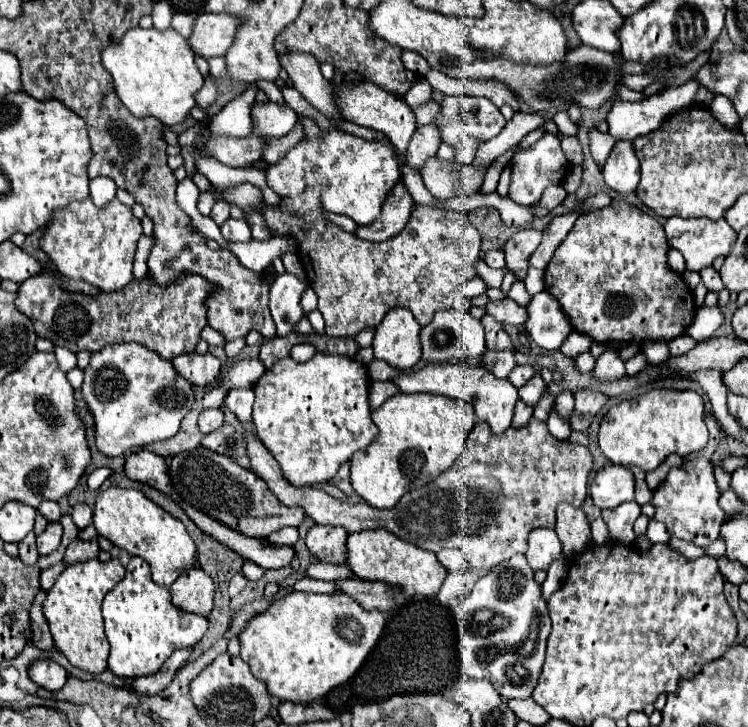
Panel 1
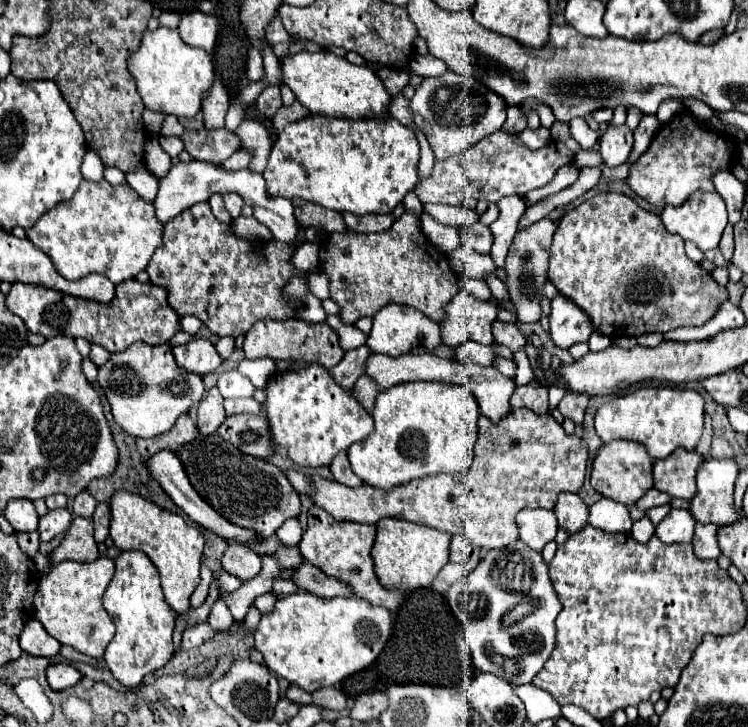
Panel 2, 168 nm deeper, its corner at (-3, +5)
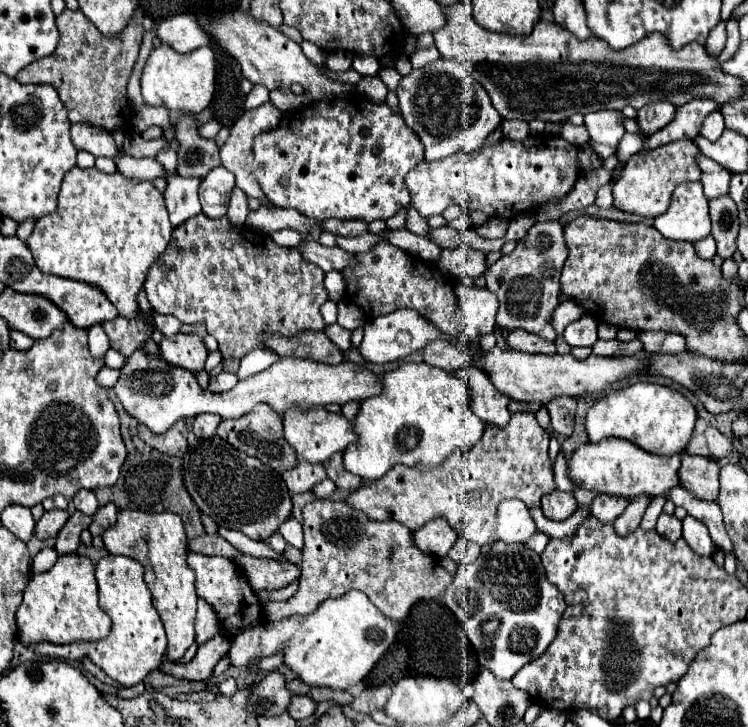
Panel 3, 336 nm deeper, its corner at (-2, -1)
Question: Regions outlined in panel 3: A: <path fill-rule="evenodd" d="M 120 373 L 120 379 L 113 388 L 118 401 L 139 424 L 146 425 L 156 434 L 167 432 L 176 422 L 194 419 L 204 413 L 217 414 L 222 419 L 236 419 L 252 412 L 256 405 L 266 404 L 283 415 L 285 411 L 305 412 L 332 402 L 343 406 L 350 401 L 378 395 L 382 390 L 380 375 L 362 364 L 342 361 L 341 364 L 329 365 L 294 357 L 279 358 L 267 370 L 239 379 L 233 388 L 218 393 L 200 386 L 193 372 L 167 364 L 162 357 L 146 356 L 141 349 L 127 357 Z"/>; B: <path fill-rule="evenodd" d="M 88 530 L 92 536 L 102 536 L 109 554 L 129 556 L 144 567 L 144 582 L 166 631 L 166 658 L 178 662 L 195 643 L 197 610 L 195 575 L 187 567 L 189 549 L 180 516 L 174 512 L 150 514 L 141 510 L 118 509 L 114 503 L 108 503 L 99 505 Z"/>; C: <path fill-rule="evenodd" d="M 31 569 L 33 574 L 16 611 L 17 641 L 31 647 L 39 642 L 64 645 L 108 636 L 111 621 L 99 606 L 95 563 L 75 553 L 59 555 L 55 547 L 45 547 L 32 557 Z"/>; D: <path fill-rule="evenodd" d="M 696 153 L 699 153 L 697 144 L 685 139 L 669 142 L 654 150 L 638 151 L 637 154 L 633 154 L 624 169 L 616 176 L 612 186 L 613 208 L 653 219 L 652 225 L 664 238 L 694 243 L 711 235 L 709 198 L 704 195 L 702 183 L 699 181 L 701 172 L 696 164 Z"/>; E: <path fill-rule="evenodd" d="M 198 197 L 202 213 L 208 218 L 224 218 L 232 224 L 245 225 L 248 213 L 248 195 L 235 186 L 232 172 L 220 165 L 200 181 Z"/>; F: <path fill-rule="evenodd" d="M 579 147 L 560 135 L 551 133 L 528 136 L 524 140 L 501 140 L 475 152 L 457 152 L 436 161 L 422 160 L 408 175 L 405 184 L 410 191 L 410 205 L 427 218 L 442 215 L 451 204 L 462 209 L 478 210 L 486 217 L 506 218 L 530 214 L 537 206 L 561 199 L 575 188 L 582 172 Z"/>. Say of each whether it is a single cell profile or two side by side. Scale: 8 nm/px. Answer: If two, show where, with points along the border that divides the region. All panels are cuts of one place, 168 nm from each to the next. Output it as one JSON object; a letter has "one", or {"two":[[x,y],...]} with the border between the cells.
{"A":"one","B":{"two":[[119,509],[116,521],[100,534]]},"C":{"two":[[59,555],[48,569],[33,573]]},"D":{"two":[[698,181],[688,180],[682,182],[671,193],[667,210],[653,219]]},"E":{"two":[[234,185],[228,197],[227,216]]},"F":"one"}

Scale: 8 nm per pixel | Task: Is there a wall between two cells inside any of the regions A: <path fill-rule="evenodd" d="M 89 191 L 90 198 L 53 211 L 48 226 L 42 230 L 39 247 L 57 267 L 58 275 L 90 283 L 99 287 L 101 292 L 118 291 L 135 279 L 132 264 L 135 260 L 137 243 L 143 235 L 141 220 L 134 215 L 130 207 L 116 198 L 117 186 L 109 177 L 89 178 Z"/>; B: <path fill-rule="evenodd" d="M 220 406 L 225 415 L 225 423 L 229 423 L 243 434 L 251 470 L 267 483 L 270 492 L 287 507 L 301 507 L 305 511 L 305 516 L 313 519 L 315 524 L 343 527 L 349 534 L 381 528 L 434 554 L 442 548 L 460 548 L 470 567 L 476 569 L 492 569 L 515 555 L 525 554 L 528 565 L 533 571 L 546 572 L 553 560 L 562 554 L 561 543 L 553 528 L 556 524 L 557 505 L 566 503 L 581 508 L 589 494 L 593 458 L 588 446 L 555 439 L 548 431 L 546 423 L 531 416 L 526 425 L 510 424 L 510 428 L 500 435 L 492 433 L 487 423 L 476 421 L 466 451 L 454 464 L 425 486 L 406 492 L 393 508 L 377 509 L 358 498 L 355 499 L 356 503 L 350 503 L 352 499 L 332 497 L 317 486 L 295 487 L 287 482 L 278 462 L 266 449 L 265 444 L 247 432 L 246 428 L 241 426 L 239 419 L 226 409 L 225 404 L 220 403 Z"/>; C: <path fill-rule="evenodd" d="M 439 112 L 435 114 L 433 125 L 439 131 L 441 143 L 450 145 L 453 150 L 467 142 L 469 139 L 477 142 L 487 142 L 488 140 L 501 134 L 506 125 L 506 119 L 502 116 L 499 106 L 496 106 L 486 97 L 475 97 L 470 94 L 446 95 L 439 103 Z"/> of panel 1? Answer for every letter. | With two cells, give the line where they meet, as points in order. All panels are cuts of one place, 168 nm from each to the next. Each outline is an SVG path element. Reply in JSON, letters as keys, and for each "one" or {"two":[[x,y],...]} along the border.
{"A":{"two":[[91,197],[91,200],[97,206],[104,206],[112,198],[115,198]]},"B":{"two":[[552,528],[547,526],[537,526],[534,528],[526,537],[525,553]]},"C":"one"}

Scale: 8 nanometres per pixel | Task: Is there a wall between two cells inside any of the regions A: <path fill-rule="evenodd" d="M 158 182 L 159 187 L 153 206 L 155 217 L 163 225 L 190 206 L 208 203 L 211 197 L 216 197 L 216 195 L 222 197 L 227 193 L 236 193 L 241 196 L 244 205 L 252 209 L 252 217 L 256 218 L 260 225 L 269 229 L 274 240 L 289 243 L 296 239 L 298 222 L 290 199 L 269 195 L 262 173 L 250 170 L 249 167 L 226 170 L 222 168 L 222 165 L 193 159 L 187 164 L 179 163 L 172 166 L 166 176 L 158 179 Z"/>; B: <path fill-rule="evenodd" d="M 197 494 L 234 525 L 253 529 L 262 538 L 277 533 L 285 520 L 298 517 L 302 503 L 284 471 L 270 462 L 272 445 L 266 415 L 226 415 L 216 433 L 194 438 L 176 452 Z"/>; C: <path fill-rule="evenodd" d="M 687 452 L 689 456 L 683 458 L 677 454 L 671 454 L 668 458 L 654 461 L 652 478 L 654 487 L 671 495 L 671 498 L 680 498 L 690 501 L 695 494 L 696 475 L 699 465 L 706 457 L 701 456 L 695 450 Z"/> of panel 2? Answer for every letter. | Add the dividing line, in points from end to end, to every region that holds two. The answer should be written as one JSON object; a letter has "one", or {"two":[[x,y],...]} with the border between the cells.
{"A":"one","B":{"two":[[216,432],[243,453],[269,459]]},"C":"one"}

